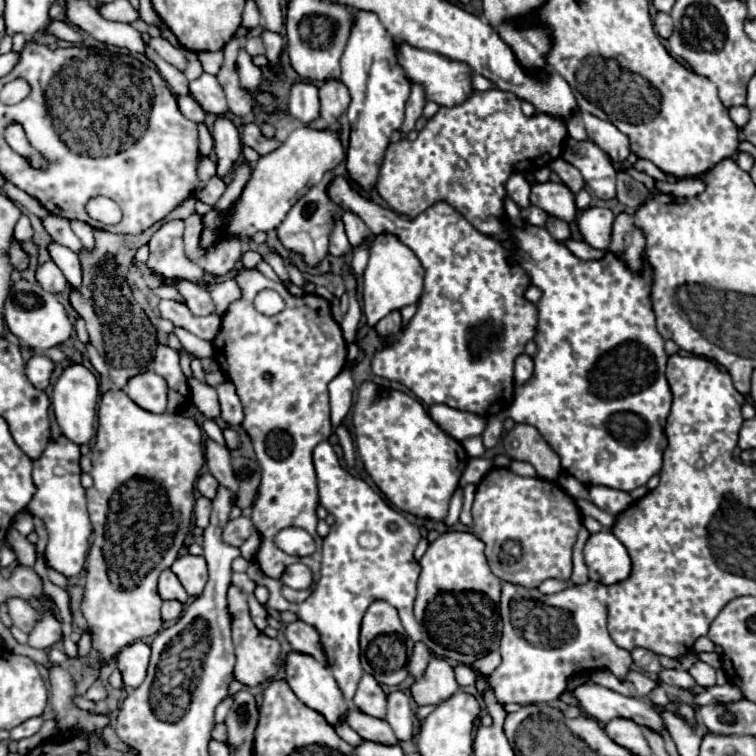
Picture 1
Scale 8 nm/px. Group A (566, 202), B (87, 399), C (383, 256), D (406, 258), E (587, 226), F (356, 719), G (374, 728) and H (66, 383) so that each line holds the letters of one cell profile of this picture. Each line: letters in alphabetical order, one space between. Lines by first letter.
A
B H
C D
E
F G

